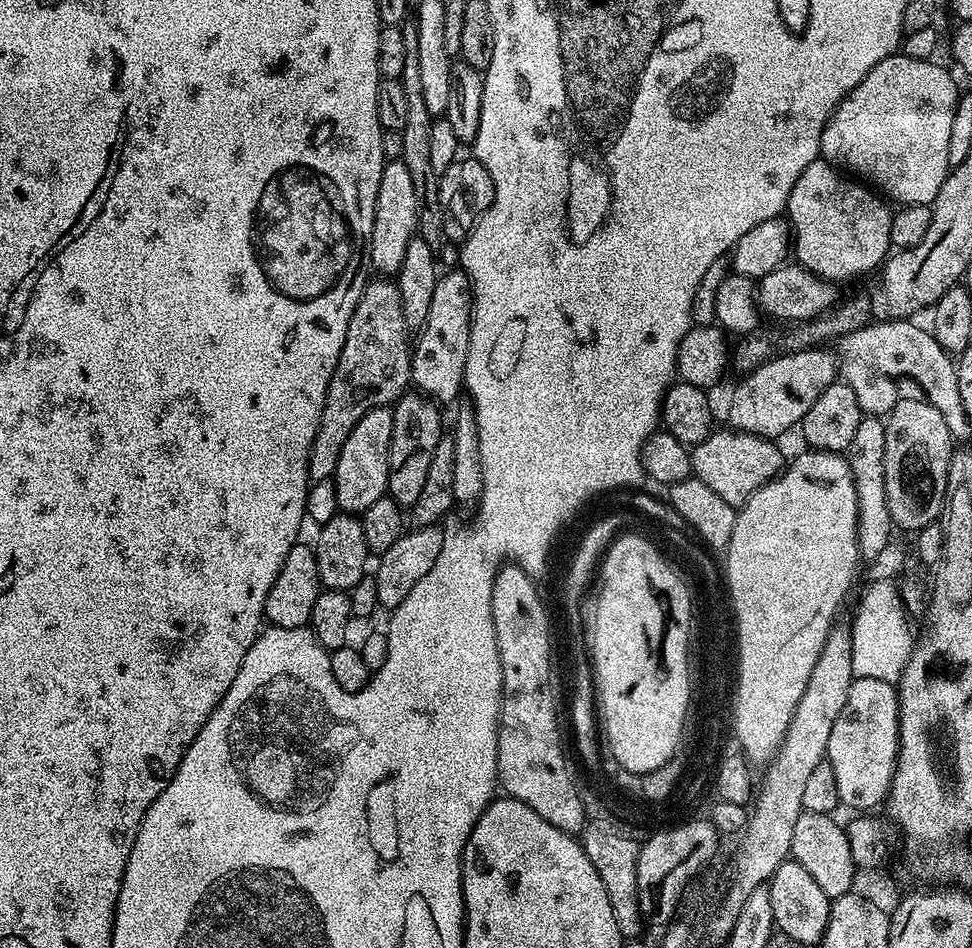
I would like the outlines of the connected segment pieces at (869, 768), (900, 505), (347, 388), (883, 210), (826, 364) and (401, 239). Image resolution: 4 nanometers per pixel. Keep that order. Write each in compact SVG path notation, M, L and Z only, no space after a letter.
M855 678L850 686L850 694L846 694L846 706L842 706L842 714L834 722L830 729L830 742L828 743L828 755L826 763L834 770L834 779L838 781L838 798L841 805L846 809L857 808L855 811L860 814L867 813L869 810L876 810L876 807L883 805L888 798L888 787L892 784L892 775L896 769L896 759L900 749L900 707L896 697L897 685L890 682L882 682L878 678Z
M900 400L884 420L886 430L886 502L890 506L890 518L897 529L905 528L915 534L927 524L935 524L944 510L944 497L948 495L948 471L954 451L952 429L946 426L946 418L934 410L925 400Z
M376 279L365 283L354 314L350 314L350 326L346 326L346 342L342 342L342 354L338 354L338 366L334 366L322 418L310 450L309 481L333 479L338 454L342 454L350 430L354 430L370 410L395 405L412 384L410 329L402 314L400 292L391 279Z
M827 160L810 162L798 182L794 182L786 209L795 263L820 279L833 282L856 280L875 268L877 271L893 251L890 238L893 209L887 206L871 187L832 167Z
M817 346L814 348L803 348L801 352L785 351L785 356L773 355L765 359L758 367L751 369L748 376L732 392L732 401L728 404L728 420L733 429L738 432L749 432L755 436L766 436L769 438L781 438L791 428L795 429L800 421L804 419L806 410L814 406L818 394L826 390L826 386L837 383L838 380L838 356L835 351L827 352L827 347Z
M389 159L382 170L382 179L378 184L378 198L375 199L374 226L369 240L369 263L384 276L392 276L400 271L401 264L408 253L409 242L419 229L418 202L415 197L414 182L410 179L410 170L406 170L403 160Z

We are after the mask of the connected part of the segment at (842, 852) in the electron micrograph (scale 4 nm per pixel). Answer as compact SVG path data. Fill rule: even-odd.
M804 811L798 818L798 822L794 822L794 834L790 841L791 859L796 860L798 866L803 866L807 870L810 878L818 882L818 887L831 901L853 891L852 883L858 875L854 854L850 854L847 827L843 823L839 824L836 818L832 814L814 814Z

